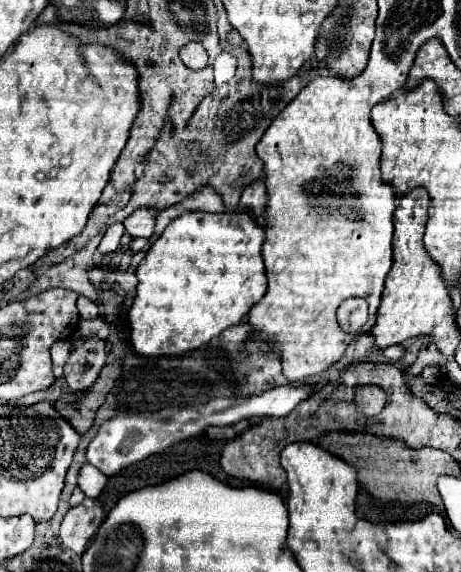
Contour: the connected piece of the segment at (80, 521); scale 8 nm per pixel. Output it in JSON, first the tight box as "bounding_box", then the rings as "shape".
{"bounding_box":[61,498,105,554],"shape":[[[85,498],[79,506],[71,508],[61,524],[61,540],[65,548],[81,554],[95,536],[103,518],[105,514],[99,498]]]}

